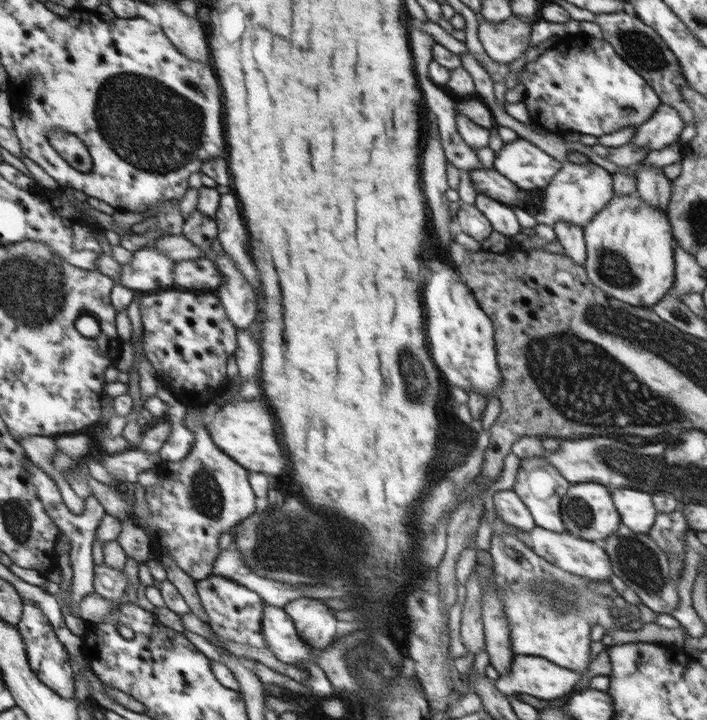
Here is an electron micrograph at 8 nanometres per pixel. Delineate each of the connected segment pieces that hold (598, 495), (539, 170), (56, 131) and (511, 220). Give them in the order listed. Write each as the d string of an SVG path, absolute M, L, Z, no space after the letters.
M590 481L586 484L574 483L568 487L561 500L560 513L566 532L586 541L605 542L618 531L621 524L621 516L613 503L612 492L608 492L607 486L592 484Z
M529 139L504 143L494 156L492 168L524 190L545 188L564 166Z
M56 127L49 134L49 139L54 148L57 148L78 171L90 172L95 169L95 160L90 147L78 135Z
M477 193L475 207L482 211L482 214L490 221L493 230L500 232L506 237L515 236L520 232L520 224L516 220L514 210L504 206L501 201L494 200L493 197Z

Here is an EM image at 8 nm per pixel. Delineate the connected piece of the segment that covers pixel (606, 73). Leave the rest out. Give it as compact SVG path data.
M581 32L561 39L561 41L551 49L545 51L541 56L538 56L537 60L528 62L528 64L526 63L519 75L519 83L526 88L524 91L525 97L523 98L522 103L526 106L530 119L533 123L552 133L562 134L565 132L579 132L581 134L590 134L590 136L596 137L612 134L613 132L623 130L623 128L626 128L627 126L639 126L642 123L645 123L658 111L658 107L662 104L657 94L654 94L652 86L646 82L645 78L642 77L640 73L636 73L634 68L631 68L630 65L621 58L620 54L613 49L613 46L610 45L608 41L602 38L592 38L592 36L582 35Z

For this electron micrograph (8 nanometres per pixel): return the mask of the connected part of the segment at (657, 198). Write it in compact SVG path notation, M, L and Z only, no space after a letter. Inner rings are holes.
M640 164L640 171L636 172L637 193L646 204L655 206L667 212L672 202L673 184L666 178L662 167Z

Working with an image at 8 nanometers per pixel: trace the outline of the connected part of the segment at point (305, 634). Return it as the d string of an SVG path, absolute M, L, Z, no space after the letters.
M297 598L283 608L293 617L297 632L312 651L324 651L332 645L338 622L326 604L312 598Z

